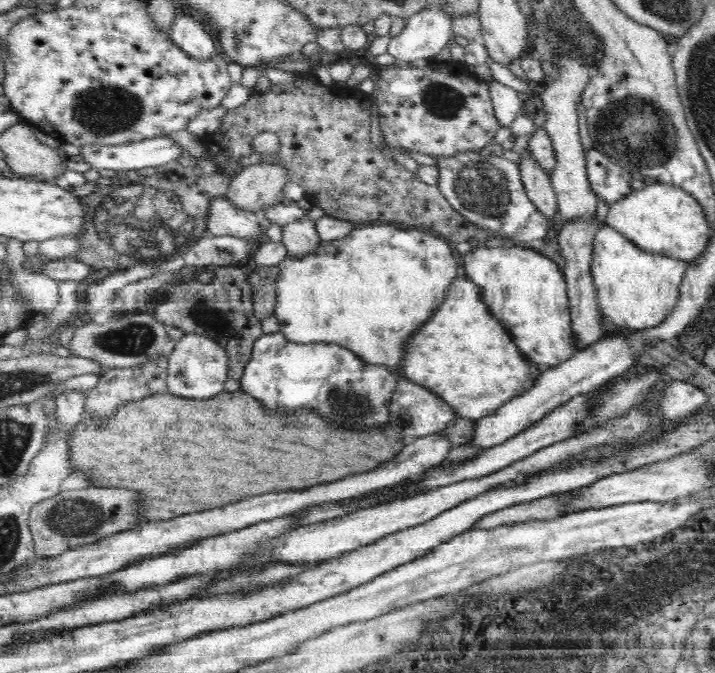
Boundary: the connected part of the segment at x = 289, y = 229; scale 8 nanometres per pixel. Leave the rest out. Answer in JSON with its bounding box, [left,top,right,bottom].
[282,215,321,258]

